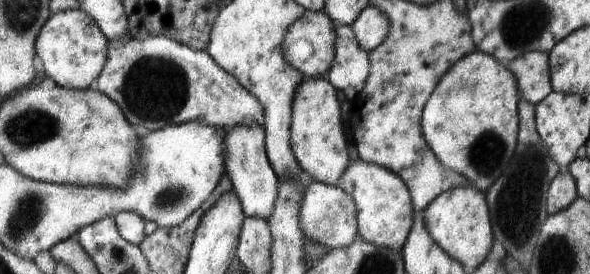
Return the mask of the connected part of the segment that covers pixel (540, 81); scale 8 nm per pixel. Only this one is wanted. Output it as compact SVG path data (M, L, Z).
M532 51L506 63L515 75L518 93L528 103L536 105L553 91L550 81L549 54Z

